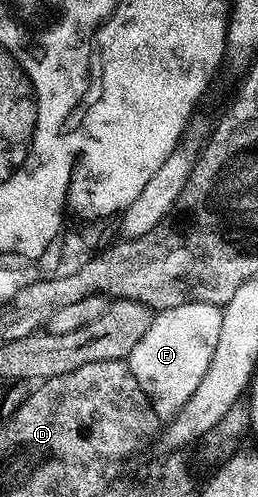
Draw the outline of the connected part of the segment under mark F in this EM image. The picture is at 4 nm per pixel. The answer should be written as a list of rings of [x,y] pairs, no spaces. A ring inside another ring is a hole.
[[[207,303],[181,304],[158,310],[152,316],[144,338],[130,352],[127,358],[130,373],[152,400],[154,411],[161,421],[178,417],[204,378],[221,335],[222,318],[222,308]]]

